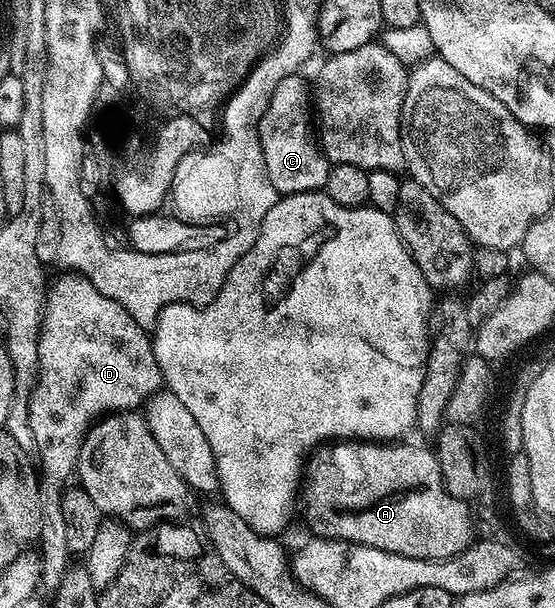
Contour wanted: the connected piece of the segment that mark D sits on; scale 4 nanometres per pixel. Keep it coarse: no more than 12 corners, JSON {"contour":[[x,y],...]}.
{"contour":[[82,274],[45,290],[27,423],[41,490],[160,389],[148,331]]}

